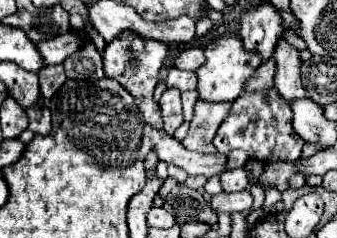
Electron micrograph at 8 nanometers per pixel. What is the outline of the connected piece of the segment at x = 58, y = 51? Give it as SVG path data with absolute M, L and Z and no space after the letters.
M62 34L58 38L50 38L46 42L36 44L44 64L62 64L78 46L80 42L74 34Z

